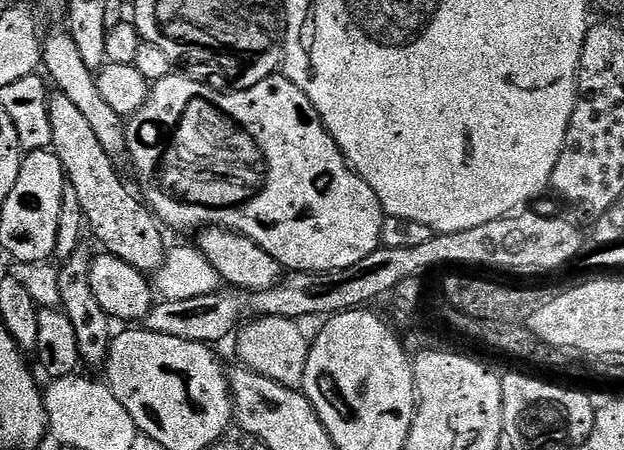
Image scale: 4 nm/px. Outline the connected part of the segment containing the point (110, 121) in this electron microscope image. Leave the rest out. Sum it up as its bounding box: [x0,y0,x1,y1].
[42,33,127,159]

